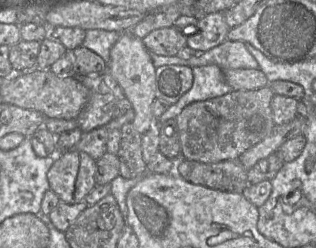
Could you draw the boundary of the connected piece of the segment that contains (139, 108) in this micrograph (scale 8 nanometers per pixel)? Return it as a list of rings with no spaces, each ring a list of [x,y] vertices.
[[[131,31],[121,33],[119,39],[110,50],[108,72],[122,88],[134,110],[135,117],[132,125],[141,135],[155,127],[155,118],[152,113],[152,104],[156,99],[155,80],[156,67],[150,52],[145,47],[142,39],[136,37]]]

